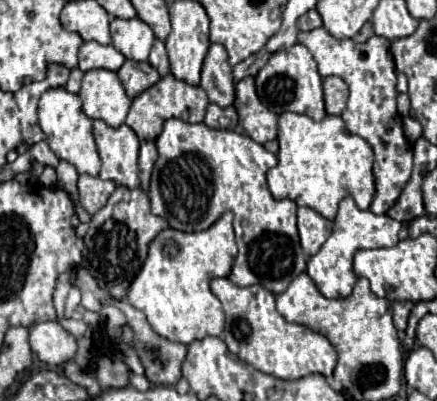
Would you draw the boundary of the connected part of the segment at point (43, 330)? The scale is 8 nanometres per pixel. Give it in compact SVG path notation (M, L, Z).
M42 321L30 329L30 345L38 359L50 367L58 367L76 355L76 339L62 329L58 321Z

